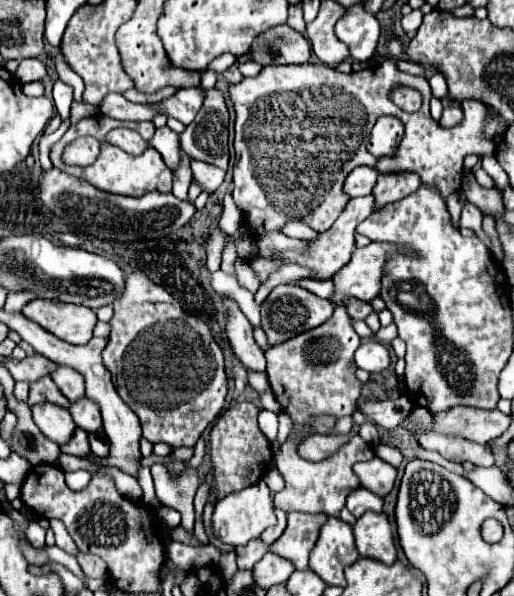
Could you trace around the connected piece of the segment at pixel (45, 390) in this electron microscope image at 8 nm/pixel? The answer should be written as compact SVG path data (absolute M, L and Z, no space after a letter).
M44 376L36 382L30 384L30 396L28 396L28 404L34 406L38 402L52 402L52 404L58 404L62 408L68 408L70 402L62 396L62 392L56 388L56 384L52 382L50 376Z

